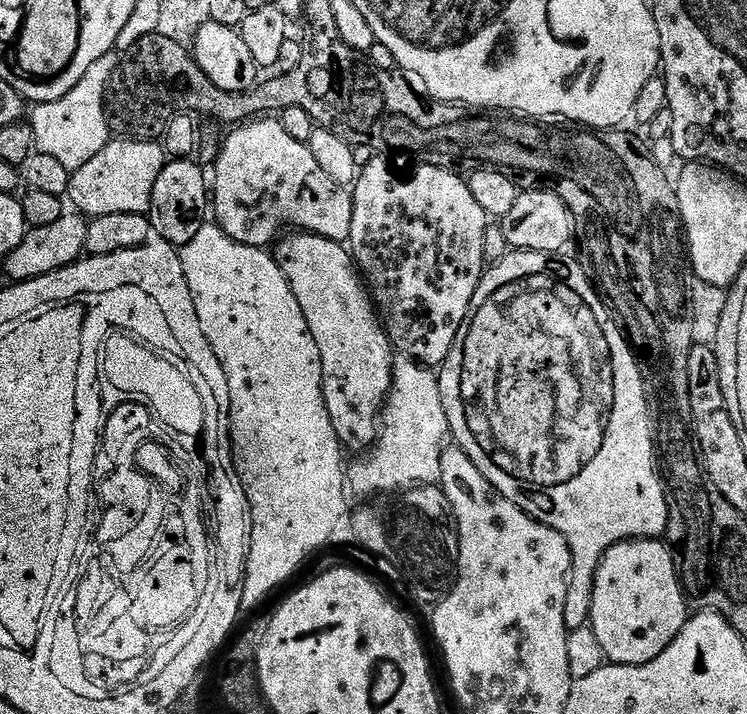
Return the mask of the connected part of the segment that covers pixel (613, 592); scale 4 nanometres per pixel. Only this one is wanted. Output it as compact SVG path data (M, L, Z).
M660 538L647 540L623 540L606 552L592 580L592 601L588 619L602 646L605 661L613 664L649 664L682 630L690 615L690 604L684 594L684 586L676 570L672 549Z

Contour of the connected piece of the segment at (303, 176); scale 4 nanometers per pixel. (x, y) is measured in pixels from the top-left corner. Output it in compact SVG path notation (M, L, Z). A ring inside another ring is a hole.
M256 118L229 132L232 133L225 138L220 157L216 160L216 180L214 176L210 200L214 205L215 223L220 225L221 233L231 243L232 240L236 243L233 245L248 250L264 250L267 244L275 245L285 230L299 230L327 240L348 241L350 226L354 222L352 193L347 187L336 184L334 178L326 174L322 166L318 166L318 158L307 144L290 138L281 121L276 118Z

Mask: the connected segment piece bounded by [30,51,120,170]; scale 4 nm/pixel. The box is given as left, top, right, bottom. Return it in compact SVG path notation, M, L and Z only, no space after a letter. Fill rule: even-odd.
M115 51L107 52L105 56L98 58L98 62L94 62L94 66L90 66L90 70L86 70L82 82L78 82L78 86L74 86L74 90L70 90L66 98L58 98L58 102L49 104L37 104L31 109L30 123L36 139L36 151L50 154L50 158L58 158L62 166L75 170L86 166L86 162L90 162L94 154L105 148L110 133L104 113L104 95L118 65L120 56Z

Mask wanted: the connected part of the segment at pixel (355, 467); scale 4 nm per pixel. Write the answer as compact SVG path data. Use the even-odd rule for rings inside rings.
M397 355L392 365L392 391L389 392L384 405L382 427L376 437L376 443L367 458L353 459L356 461L347 465L347 487L353 493L356 491L360 496L368 496L364 498L376 498L381 494L399 494L417 486L435 485L440 479L440 459L449 440L448 419L442 406L439 375L423 364L417 364L408 356Z

